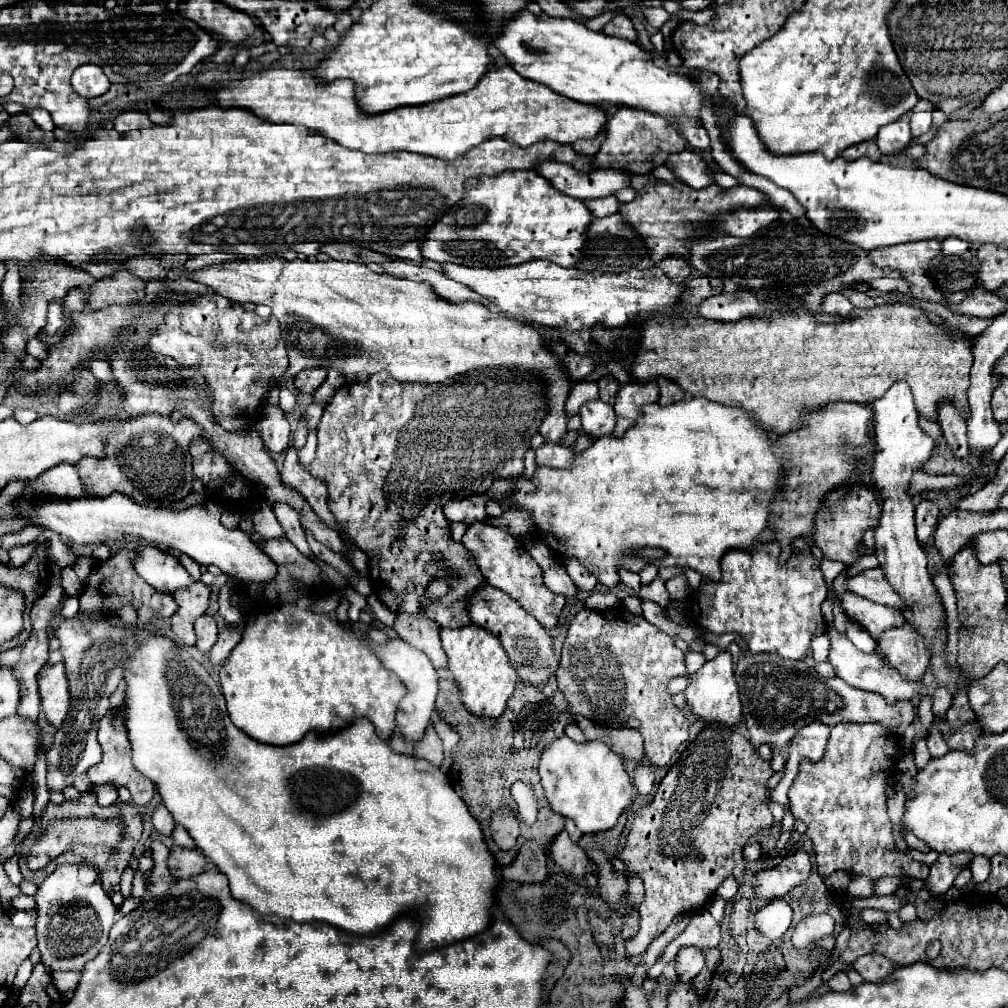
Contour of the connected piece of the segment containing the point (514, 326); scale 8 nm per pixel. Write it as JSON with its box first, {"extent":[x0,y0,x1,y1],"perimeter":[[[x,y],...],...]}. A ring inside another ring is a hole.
{"extent":[185,257,571,443],"perimeter":[[[265,257],[265,259],[233,259],[217,265],[209,265],[197,271],[185,271],[193,281],[211,287],[217,295],[235,301],[235,303],[255,303],[269,305],[273,317],[281,325],[281,335],[289,353],[289,375],[297,375],[303,369],[325,367],[337,369],[345,377],[357,373],[379,373],[387,371],[393,379],[401,383],[443,383],[447,377],[463,375],[481,367],[507,367],[529,371],[547,387],[547,415],[539,427],[539,433],[549,443],[561,443],[561,437],[567,433],[567,415],[565,401],[571,391],[571,377],[563,369],[563,361],[545,345],[545,339],[527,323],[515,321],[499,311],[489,311],[481,303],[449,303],[439,297],[431,285],[415,283],[409,279],[395,279],[391,275],[379,275],[363,263],[347,261],[307,261],[293,259],[285,261],[283,257]]]}

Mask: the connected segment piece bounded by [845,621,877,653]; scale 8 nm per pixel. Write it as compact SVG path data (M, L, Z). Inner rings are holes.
M847 621L847 639L859 649L859 651L863 651L863 653L873 653L875 651L875 645L877 645L877 641L863 629L863 627L859 627L857 623L853 623L853 621Z

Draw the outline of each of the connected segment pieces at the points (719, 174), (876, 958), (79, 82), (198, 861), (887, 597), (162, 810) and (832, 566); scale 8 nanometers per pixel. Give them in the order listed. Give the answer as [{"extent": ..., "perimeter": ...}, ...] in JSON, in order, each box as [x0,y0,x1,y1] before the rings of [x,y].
[{"extent":[711,171,739,187],"perimeter":[[[713,171],[711,177],[713,177],[715,185],[719,185],[719,187],[731,187],[731,185],[739,183],[735,177],[731,177],[729,173],[723,173],[723,171]]]},{"extent":[851,953,895,981],"perimeter":[[[879,953],[863,955],[851,967],[863,977],[863,981],[881,981],[895,971],[895,965]]]},{"extent":[71,65,111,99],"perimeter":[[[83,65],[83,67],[75,69],[75,73],[71,77],[71,85],[73,85],[75,93],[85,99],[99,97],[99,95],[107,93],[111,87],[109,79],[105,77],[105,73],[99,65]]]},{"extent":[167,845,205,879],"perimeter":[[[173,845],[167,859],[167,867],[173,879],[187,879],[187,877],[203,873],[205,861],[199,849],[183,849]]]},{"extent":[847,569,903,609],"perimeter":[[[869,569],[863,571],[855,577],[851,577],[847,581],[847,591],[855,593],[859,597],[865,597],[869,601],[887,605],[887,607],[895,607],[895,609],[903,609],[903,601],[899,599],[899,595],[891,589],[891,585],[887,583],[887,579],[883,577],[881,569]]]},{"extent":[153,805,175,835],"perimeter":[[[159,805],[157,809],[155,809],[155,813],[153,813],[153,825],[155,825],[155,829],[157,829],[157,833],[161,833],[161,835],[171,835],[173,833],[173,829],[175,829],[175,819],[173,819],[173,815],[167,811],[167,807],[165,805]]]},{"extent":[820,558,847,595],"perimeter":[[[824,558],[820,562],[820,569],[822,570],[825,577],[825,582],[827,583],[828,595],[831,595],[833,592],[833,588],[832,588],[833,580],[841,572],[847,569],[847,565],[842,562],[832,561]]]}]

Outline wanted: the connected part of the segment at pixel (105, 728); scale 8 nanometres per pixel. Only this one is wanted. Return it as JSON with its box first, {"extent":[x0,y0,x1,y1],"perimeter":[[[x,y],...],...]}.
{"extent":[87,709,155,805],"perimeter":[[[121,709],[107,713],[107,717],[103,717],[103,721],[99,723],[99,743],[103,747],[103,759],[99,765],[93,765],[87,771],[87,777],[91,779],[93,785],[101,785],[101,783],[109,783],[115,787],[127,787],[133,795],[133,803],[137,805],[147,805],[153,799],[155,793],[155,785],[143,777],[131,763],[131,745],[129,745],[129,737],[127,737],[127,729],[123,723],[123,713]]]}

